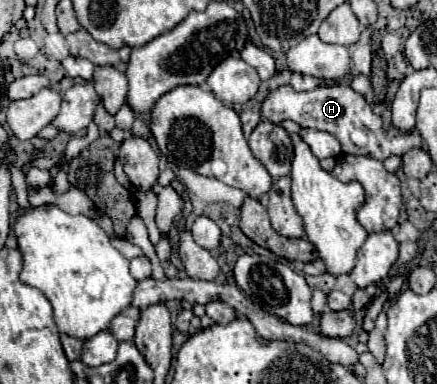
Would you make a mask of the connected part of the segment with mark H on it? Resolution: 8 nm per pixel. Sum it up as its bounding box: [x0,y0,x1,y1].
[262,82,420,160]

